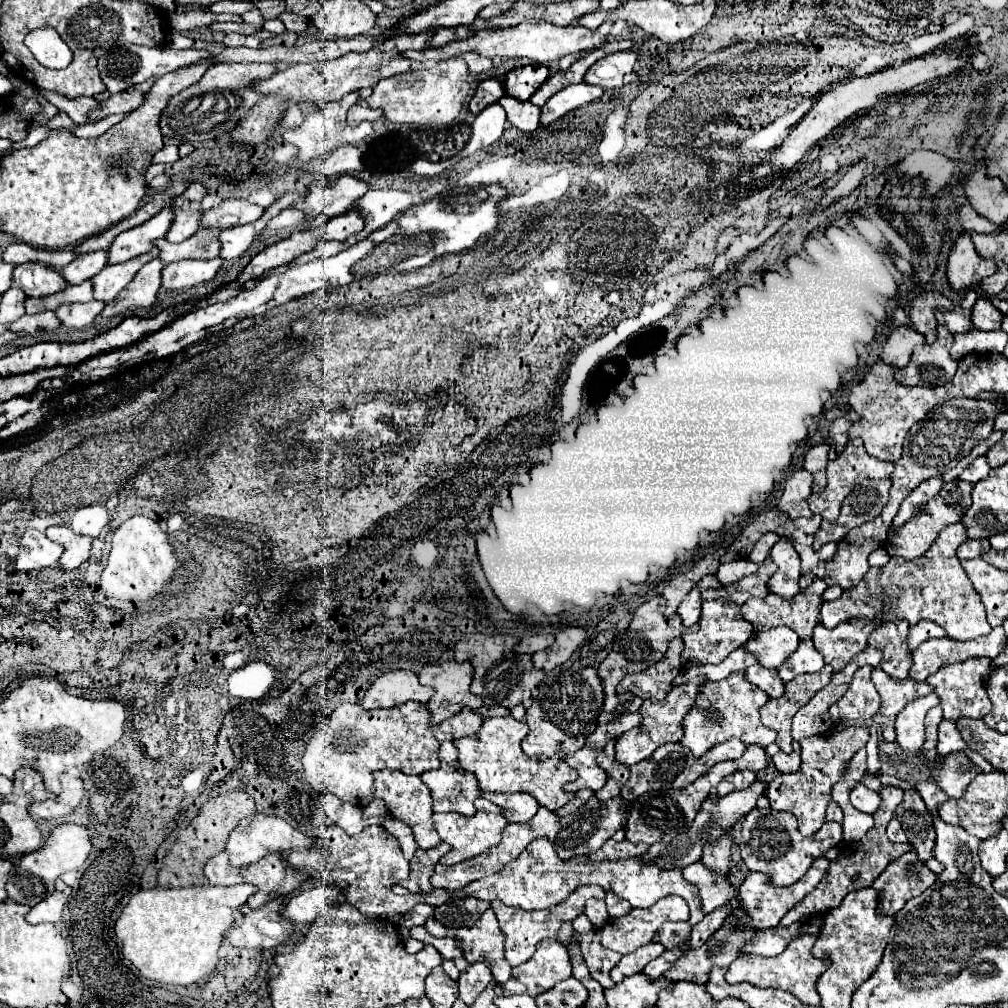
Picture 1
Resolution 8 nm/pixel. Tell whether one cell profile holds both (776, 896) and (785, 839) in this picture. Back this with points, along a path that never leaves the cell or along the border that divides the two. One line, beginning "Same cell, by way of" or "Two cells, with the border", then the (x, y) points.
Two cells, with the border (753, 872), (764, 873), (768, 877), (769, 883), (775, 887), (790, 887), (793, 883), (797, 883), (799, 879), (803, 878), (809, 867)

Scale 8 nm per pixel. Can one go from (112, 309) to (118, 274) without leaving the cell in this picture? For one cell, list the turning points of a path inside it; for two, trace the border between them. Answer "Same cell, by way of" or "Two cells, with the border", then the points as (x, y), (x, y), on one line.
Two cells, with the border (106, 304), (112, 303), (125, 290), (125, 287), (132, 283), (137, 273), (149, 261), (158, 258)

